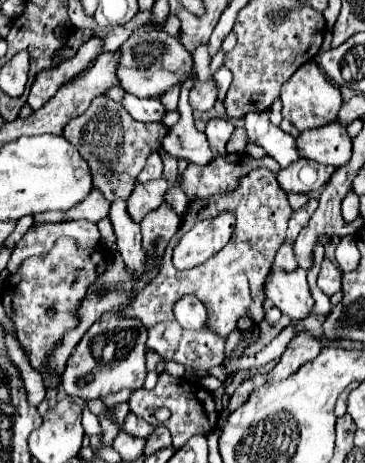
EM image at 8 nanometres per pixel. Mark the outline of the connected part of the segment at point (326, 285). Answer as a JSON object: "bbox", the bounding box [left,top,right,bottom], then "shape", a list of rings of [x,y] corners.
{"bbox":[318,259,342,297],"shape":[[[324,259],[322,261],[320,273],[318,273],[318,287],[328,297],[332,297],[334,293],[338,293],[342,289],[342,271],[330,259]]]}

